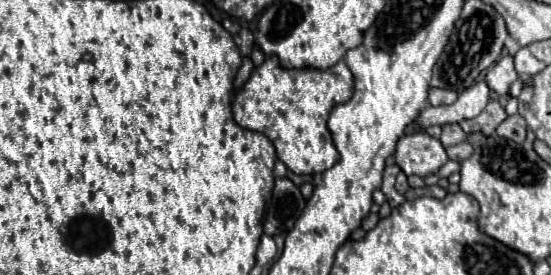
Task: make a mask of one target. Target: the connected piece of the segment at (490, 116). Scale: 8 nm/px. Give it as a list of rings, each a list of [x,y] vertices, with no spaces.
[[[491,99],[489,105],[473,119],[465,119],[461,121],[461,129],[467,133],[467,135],[473,135],[473,133],[483,133],[485,137],[491,137],[495,133],[495,129],[499,127],[501,121],[507,119],[507,113],[505,109],[499,105],[497,99]]]

